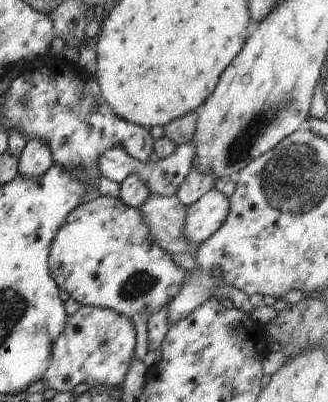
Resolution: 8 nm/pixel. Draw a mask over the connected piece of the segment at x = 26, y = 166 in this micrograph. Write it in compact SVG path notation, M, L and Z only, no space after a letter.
M41 139L26 141L21 155L18 157L18 174L21 177L41 177L53 165L51 149Z

